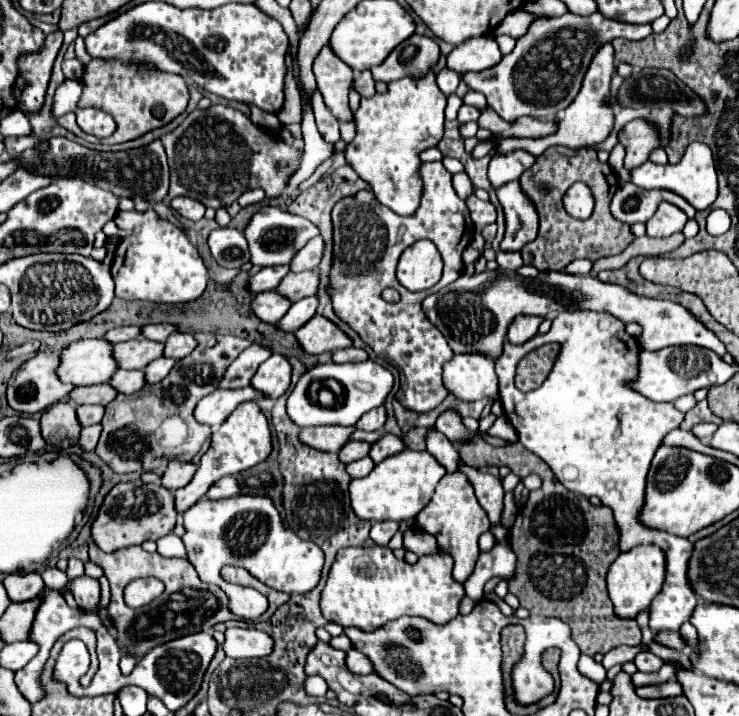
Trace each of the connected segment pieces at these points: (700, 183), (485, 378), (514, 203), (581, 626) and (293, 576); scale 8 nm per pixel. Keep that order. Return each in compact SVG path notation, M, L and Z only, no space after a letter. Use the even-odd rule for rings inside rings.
M690 143L682 161L676 165L656 165L652 161L642 163L640 167L630 171L630 181L642 189L670 189L690 201L698 211L708 209L718 197L718 181L716 181L716 165L712 159L712 151L704 143Z
M476 353L454 355L444 365L444 383L450 393L460 395L460 399L468 401L476 401L482 397L494 399L498 393L494 361Z
M510 181L508 185L502 185L496 193L506 215L506 233L500 243L500 249L520 251L526 243L536 239L538 233L536 209L532 201L524 197L518 181Z
M474 435L472 441L468 439L468 443L458 445L458 453L474 469L518 463L518 475L536 473L542 477L540 491L530 493L510 529L510 545L518 561L514 575L508 579L508 591L520 599L520 605L530 613L558 617L568 623L572 639L586 655L604 655L618 645L640 645L642 635L636 621L618 619L612 613L612 601L606 591L608 567L620 555L612 509L604 505L596 507L584 495L568 491L542 459L518 441L506 447L492 447L480 435ZM584 631L590 635L584 635Z
M234 495L234 497L218 499L218 501L200 499L188 511L184 511L182 517L184 517L184 527L186 527L186 533L182 535L182 543L186 547L188 561L194 565L194 569L196 569L196 573L198 573L198 577L202 581L216 583L224 591L228 591L232 613L238 615L238 619L258 619L266 611L266 597L262 597L254 589L244 589L240 585L232 585L232 583L224 581L222 575L220 575L220 571L226 565L242 567L248 573L252 573L258 581L262 581L264 585L274 587L276 591L290 593L290 595L292 593L308 593L320 581L320 573L322 573L322 565L324 565L324 553L322 553L322 549L316 543L302 541L292 531L284 529L282 519L280 519L280 513L272 505L270 497L262 497L262 495Z

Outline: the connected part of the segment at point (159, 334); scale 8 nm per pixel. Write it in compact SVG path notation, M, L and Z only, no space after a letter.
M162 323L162 325L146 325L142 327L142 335L150 341L158 341L158 343L164 343L166 337L176 331L174 325L168 325L168 323Z

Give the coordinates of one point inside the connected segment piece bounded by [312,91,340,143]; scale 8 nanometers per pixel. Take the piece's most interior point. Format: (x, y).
(327, 124)

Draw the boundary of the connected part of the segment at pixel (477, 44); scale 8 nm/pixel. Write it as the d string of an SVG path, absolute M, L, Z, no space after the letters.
M478 35L456 45L448 53L446 65L456 73L468 73L492 67L496 61L500 61L500 57L502 53L492 35Z

